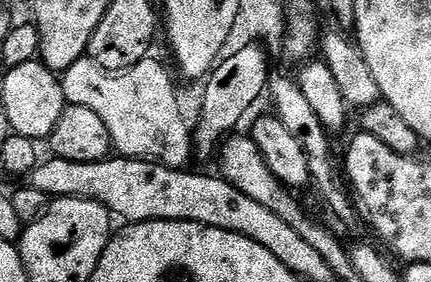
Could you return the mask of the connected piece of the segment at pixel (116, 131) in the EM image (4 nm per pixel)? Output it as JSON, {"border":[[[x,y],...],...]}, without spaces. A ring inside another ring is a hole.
{"border":[[[85,55],[61,74],[63,93],[68,104],[85,106],[105,122],[112,149],[118,155],[154,160],[156,164],[183,170],[188,167],[187,159],[193,156],[193,136],[189,128],[187,132],[171,81],[172,69],[168,68],[161,61],[148,58],[124,72],[110,72]]]}

